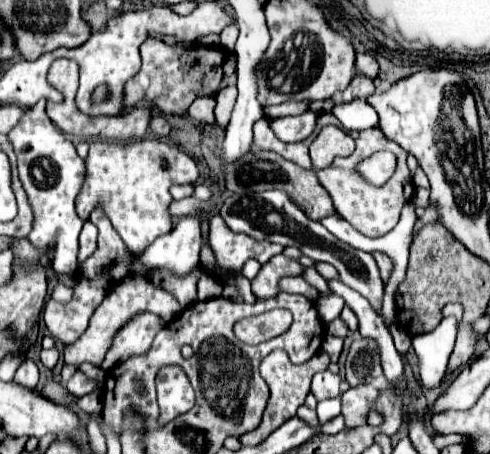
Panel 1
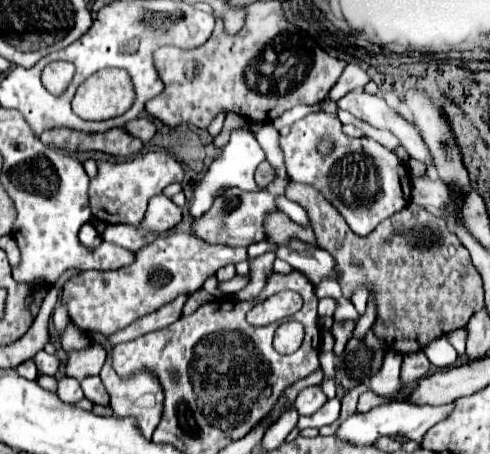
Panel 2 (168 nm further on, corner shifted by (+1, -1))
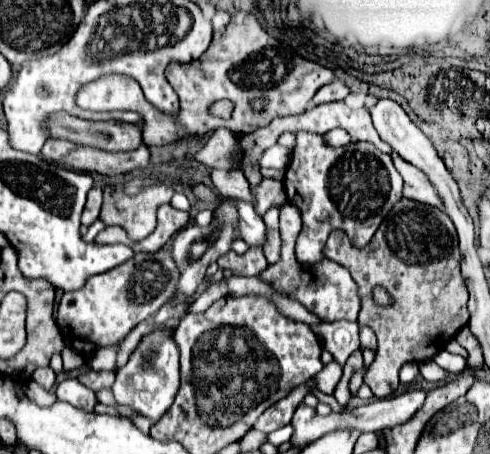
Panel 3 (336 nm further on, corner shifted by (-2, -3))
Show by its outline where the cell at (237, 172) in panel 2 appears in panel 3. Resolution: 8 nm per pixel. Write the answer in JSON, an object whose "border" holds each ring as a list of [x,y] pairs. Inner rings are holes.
{"border":[[[275,145],[269,147],[261,157],[261,167],[273,167],[273,169],[285,169],[289,163],[289,149]]]}

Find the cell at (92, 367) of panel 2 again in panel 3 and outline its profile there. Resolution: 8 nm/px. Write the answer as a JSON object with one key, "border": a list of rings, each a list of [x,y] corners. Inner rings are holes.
{"border":[[[85,371],[79,375],[79,381],[93,391],[111,389],[111,385],[115,381],[115,373],[113,371]]]}

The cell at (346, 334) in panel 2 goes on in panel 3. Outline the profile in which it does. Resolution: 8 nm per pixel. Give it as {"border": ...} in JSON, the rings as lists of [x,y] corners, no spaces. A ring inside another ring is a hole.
{"border":[[[333,361],[333,363],[325,365],[325,367],[315,375],[313,383],[317,383],[317,389],[319,389],[321,393],[333,395],[335,385],[339,383],[339,379],[341,379],[341,367]]]}

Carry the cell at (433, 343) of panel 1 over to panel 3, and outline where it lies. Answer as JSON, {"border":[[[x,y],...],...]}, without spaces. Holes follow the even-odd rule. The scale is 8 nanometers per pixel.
{"border":[[[441,351],[441,353],[437,353],[435,357],[433,357],[433,361],[439,365],[439,367],[443,367],[445,371],[449,371],[451,375],[459,375],[461,371],[465,371],[465,359],[461,357],[461,355],[453,355],[453,353],[449,353],[449,351]]]}

